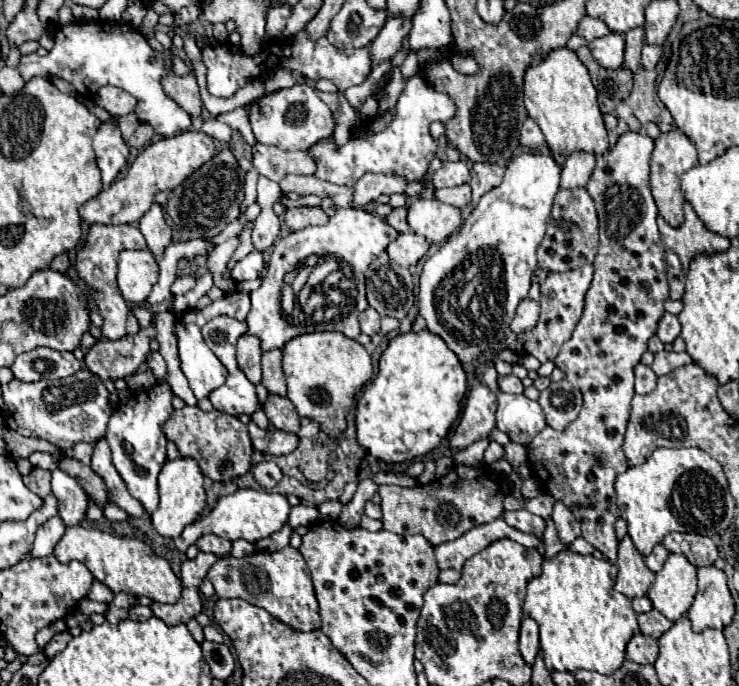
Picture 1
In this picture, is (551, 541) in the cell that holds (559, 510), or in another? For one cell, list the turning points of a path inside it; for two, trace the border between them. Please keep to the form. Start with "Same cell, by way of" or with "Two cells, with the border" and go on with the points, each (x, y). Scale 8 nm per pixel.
Two cells, with the border (551, 517), (551, 520), (553, 521), (555, 528), (557, 529), (559, 540), (561, 540), (561, 542), (567, 548)

